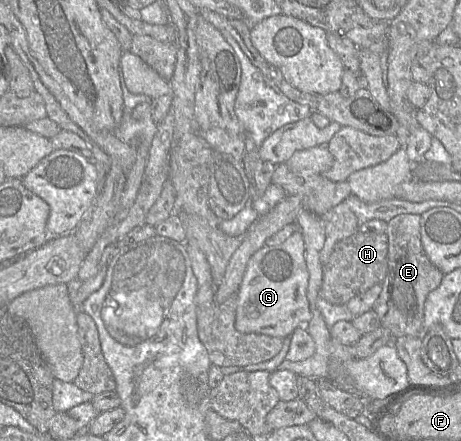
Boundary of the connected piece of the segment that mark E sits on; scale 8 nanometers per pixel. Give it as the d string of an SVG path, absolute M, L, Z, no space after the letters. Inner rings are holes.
M400 214L387 222L388 271L382 281L382 290L373 305L380 326L388 329L392 340L401 336L423 335L424 306L428 294L436 289L444 274L425 254L420 238L419 214Z

